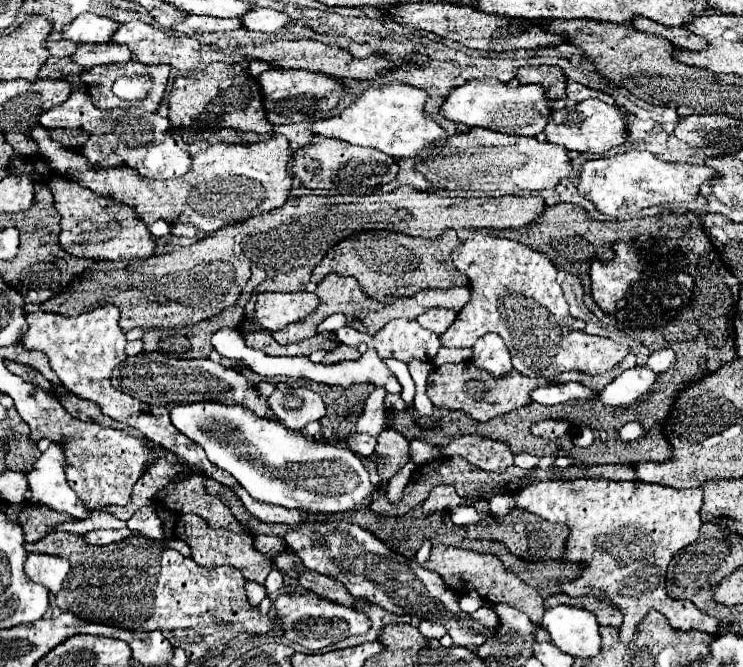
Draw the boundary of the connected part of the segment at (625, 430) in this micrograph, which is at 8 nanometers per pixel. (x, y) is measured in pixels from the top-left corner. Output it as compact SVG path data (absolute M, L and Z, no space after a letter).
M629 422L625 424L621 430L619 430L619 438L623 442L631 442L631 440L637 440L639 436L643 436L643 426L639 422Z

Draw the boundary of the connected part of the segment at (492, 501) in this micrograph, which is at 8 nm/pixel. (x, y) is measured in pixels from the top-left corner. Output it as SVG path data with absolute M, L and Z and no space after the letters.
M497 494L497 496L489 498L487 502L491 506L491 514L499 514L499 516L505 516L515 508L513 496L505 496L505 494Z

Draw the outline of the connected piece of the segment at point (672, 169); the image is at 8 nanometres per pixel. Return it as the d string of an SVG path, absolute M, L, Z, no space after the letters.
M629 150L609 158L587 160L581 166L577 178L577 190L595 206L595 210L599 210L609 218L615 218L615 216L639 212L641 208L655 206L655 204L693 200L699 192L699 186L711 178L713 178L713 168L709 166L669 164L657 160L651 152Z

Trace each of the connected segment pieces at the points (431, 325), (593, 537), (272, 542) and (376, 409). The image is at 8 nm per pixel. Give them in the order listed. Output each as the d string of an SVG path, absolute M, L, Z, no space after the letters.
M433 308L433 310L429 310L429 312L423 312L421 316L417 316L417 322L423 326L423 328L427 328L427 330L431 330L431 332L435 332L435 334L443 334L453 322L455 322L455 312L453 310L445 310L445 308Z
M579 478L579 480L547 480L547 482L533 482L527 488L519 490L515 494L515 504L517 508L523 508L527 512L533 512L549 522L565 524L569 526L569 538L567 538L567 548L563 560L569 562L581 562L585 564L585 572L577 576L573 582L563 582L561 592L573 598L579 596L593 596L593 598L603 598L607 606L621 610L625 616L623 630L619 630L621 642L631 642L633 636L637 634L639 622L647 616L649 610L657 610L666 616L675 630L699 630L707 634L717 634L719 622L701 612L693 602L689 600L673 600L665 594L665 574L671 558L675 556L677 550L693 544L699 536L701 528L701 500L703 500L703 490L701 488L669 488L661 484L645 484L645 482L615 482L615 480L605 480L605 478Z
M255 536L255 548L263 556L267 556L269 560L273 560L273 556L277 552L287 552L289 550L287 544L285 544L285 540L279 538L279 536Z
M375 388L375 392L365 400L363 414L357 420L357 432L379 436L385 430L383 398L385 398L385 390L383 388Z

